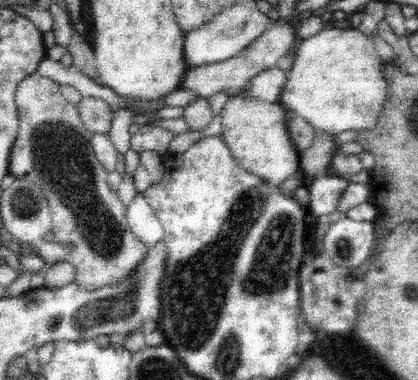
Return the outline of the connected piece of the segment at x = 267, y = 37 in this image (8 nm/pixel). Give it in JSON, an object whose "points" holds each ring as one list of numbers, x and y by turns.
{"points":[[291,17,279,18,267,27,255,41,241,50,235,57,226,59,219,63,211,65,199,65,189,68,184,75,180,88,190,89,197,95,208,98,223,89,242,90,246,95,248,83,252,77,255,77,260,71,272,68,277,60,283,55,287,55,290,47,294,43,294,28,291,25]]}

